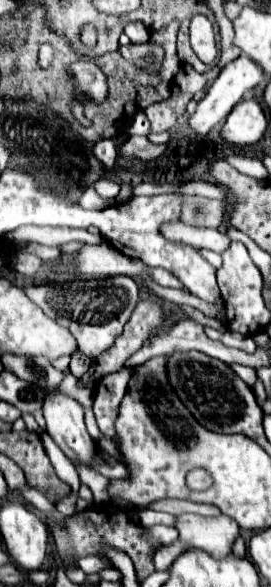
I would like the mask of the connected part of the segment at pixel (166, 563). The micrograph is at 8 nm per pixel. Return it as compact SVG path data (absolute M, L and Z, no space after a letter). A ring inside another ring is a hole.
M177 540L177 542L173 542L171 546L167 546L167 548L159 550L159 552L155 554L155 558L153 558L155 570L167 570L167 568L173 564L173 560L175 560L183 550L185 550L185 546L183 546L179 540Z

